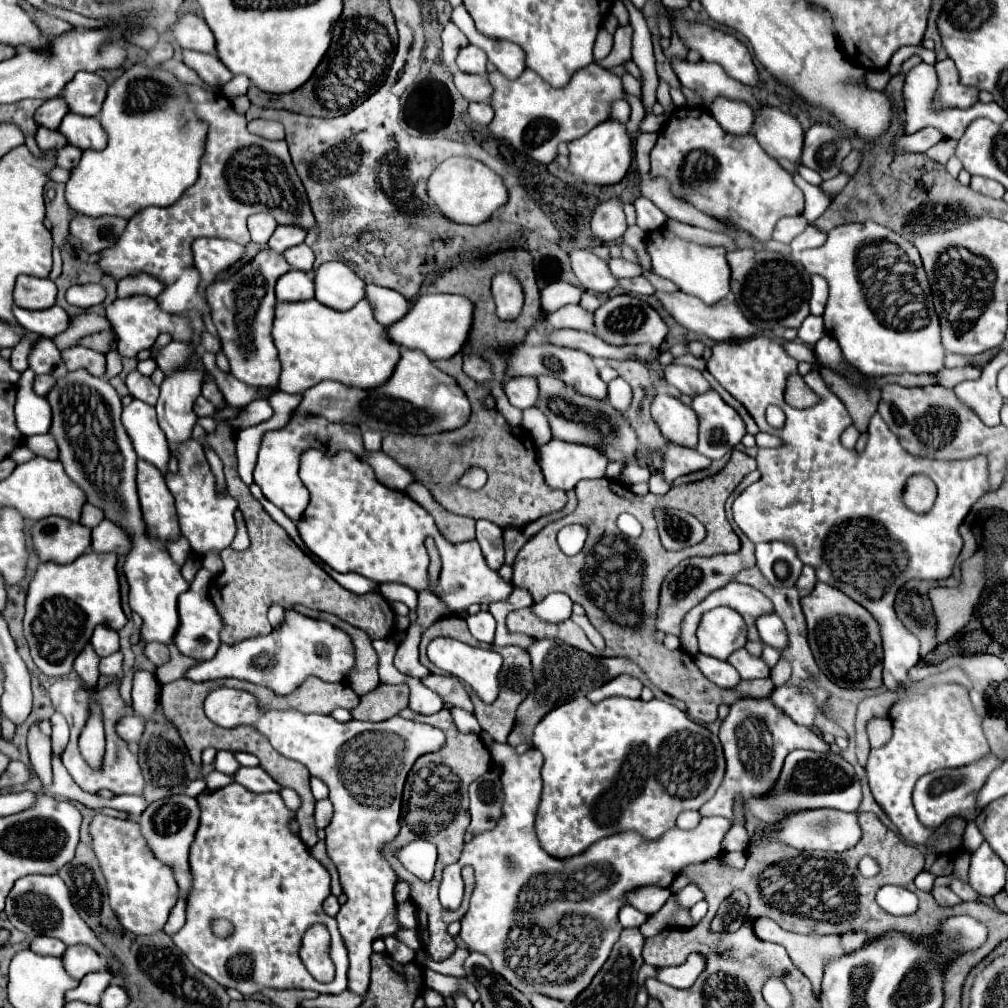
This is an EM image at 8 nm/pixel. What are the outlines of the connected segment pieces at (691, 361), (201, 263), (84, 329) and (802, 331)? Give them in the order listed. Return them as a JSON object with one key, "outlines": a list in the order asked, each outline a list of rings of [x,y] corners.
{"outlines":[[[[687,353],[680,358],[676,358],[674,360],[674,363],[676,364],[682,364],[682,365],[688,365],[691,367],[694,367],[700,371],[703,371],[706,369],[706,362],[703,360],[702,357],[695,357],[690,353]]],[[[207,237],[195,239],[191,249],[193,249],[195,267],[199,269],[203,279],[199,285],[201,295],[205,295],[205,287],[213,281],[217,273],[229,269],[245,253],[245,247],[239,243],[225,241],[225,239],[207,239]]],[[[79,313],[79,315],[71,317],[69,327],[67,327],[63,333],[59,333],[59,335],[53,337],[53,343],[55,343],[61,351],[65,351],[67,347],[79,345],[79,341],[81,341],[83,337],[95,335],[95,333],[99,333],[99,331],[109,331],[109,329],[113,329],[113,327],[111,327],[111,321],[105,319],[105,315]]],[[[809,315],[803,325],[799,327],[799,339],[805,341],[809,347],[813,347],[823,335],[825,335],[825,325],[823,325],[823,319],[821,317],[815,317],[815,315]]]]}

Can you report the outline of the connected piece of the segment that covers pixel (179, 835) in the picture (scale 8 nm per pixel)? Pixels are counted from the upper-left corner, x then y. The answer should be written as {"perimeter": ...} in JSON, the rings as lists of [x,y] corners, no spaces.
{"perimeter":[[[171,795],[167,799],[155,801],[141,815],[143,837],[147,839],[155,857],[161,859],[163,863],[167,863],[173,869],[175,879],[177,879],[179,889],[181,889],[179,901],[173,907],[173,911],[169,915],[169,921],[165,925],[165,933],[169,933],[169,935],[177,933],[185,925],[185,909],[187,909],[185,901],[187,901],[191,885],[193,885],[191,865],[189,865],[189,849],[191,849],[191,843],[195,839],[197,827],[199,827],[199,803],[197,803],[197,797],[189,797],[189,795]]]}

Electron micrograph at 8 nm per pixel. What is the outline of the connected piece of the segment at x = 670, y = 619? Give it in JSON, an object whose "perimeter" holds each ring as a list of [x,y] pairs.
{"perimeter":[[[741,541],[741,551],[725,555],[723,561],[715,561],[715,555],[713,555],[713,557],[691,557],[691,559],[685,559],[683,563],[679,563],[667,575],[663,589],[661,589],[661,603],[659,603],[659,611],[657,611],[657,637],[663,641],[663,637],[667,633],[679,635],[679,623],[683,621],[685,613],[691,607],[695,607],[711,591],[733,581],[733,577],[739,571],[753,567],[753,565],[755,565],[755,545],[751,541]]]}

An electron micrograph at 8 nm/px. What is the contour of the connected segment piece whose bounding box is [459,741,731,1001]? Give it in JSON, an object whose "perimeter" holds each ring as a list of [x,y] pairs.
{"perimeter":[[[497,741],[489,747],[489,751],[493,761],[503,761],[505,769],[501,775],[505,791],[503,817],[493,831],[485,831],[473,837],[473,841],[465,843],[463,855],[459,859],[459,863],[471,865],[475,869],[475,889],[471,895],[471,907],[461,919],[461,939],[469,945],[469,951],[487,955],[493,963],[493,969],[525,995],[543,993],[553,999],[573,1001],[603,967],[611,953],[611,947],[619,939],[621,925],[617,921],[617,913],[625,905],[625,893],[635,887],[655,883],[659,887],[669,887],[687,865],[705,863],[707,859],[719,857],[721,841],[731,823],[723,817],[703,817],[695,829],[683,831],[679,827],[673,827],[657,841],[643,839],[637,831],[625,831],[597,841],[577,857],[555,859],[543,851],[535,835],[535,815],[543,789],[543,755],[537,749],[529,749],[527,753],[519,755],[511,745]]]}

